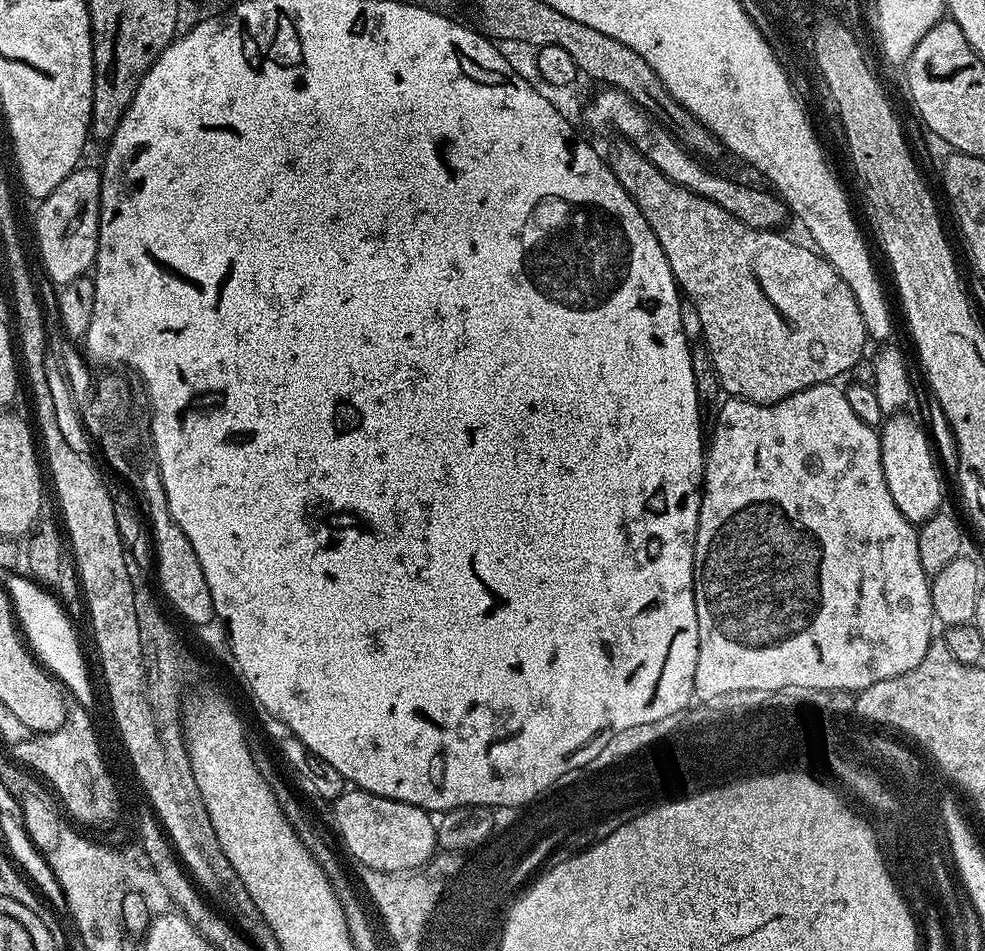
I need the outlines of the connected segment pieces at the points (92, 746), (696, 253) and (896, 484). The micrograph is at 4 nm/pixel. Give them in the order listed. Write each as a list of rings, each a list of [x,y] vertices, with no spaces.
[[[80,702],[69,703],[63,726],[53,732],[32,734],[28,740],[15,745],[15,759],[37,777],[48,779],[47,787],[60,795],[59,803],[63,811],[68,811],[77,825],[108,824],[116,816],[116,784],[100,753],[100,740],[96,737],[92,716],[84,706]]]
[[[623,138],[617,139],[617,141],[617,144],[609,152],[606,152],[608,166],[612,169],[614,178],[618,178],[618,182],[622,182],[626,194],[630,194],[630,198],[634,198],[638,210],[642,210],[650,230],[654,230],[654,234],[670,262],[672,277],[676,279],[681,293],[698,310],[704,331],[702,344],[708,347],[708,356],[712,359],[712,368],[716,371],[721,386],[728,391],[729,397],[753,400],[756,404],[777,404],[779,400],[786,399],[790,394],[801,392],[815,384],[827,384],[835,381],[840,378],[836,376],[842,375],[843,372],[844,375],[851,373],[854,365],[865,355],[864,340],[866,341],[866,333],[862,314],[858,310],[858,302],[854,302],[854,294],[850,294],[850,286],[846,286],[846,282],[842,282],[838,270],[834,270],[834,266],[830,266],[830,262],[824,259],[815,247],[809,246],[807,243],[804,243],[805,245],[795,244],[794,241],[779,236],[781,233],[776,230],[751,228],[746,226],[746,222],[738,222],[738,218],[734,218],[734,214],[722,210],[722,206],[702,198],[698,194],[678,186],[670,178],[666,178],[666,174],[662,174],[662,170],[658,170],[658,166],[654,166],[654,162],[647,160],[633,144],[628,143]]]
[[[908,414],[889,415],[884,423],[880,425],[878,431],[880,433],[880,450],[882,452],[882,474],[886,474],[886,486],[890,486],[890,495],[894,498],[894,506],[898,506],[898,510],[902,510],[902,514],[908,519],[909,522],[917,526],[924,524],[933,514],[941,511],[944,500],[944,484],[940,481],[940,472],[936,469],[936,464],[932,461],[932,448],[928,445],[928,436],[922,429],[916,425],[916,420]]]

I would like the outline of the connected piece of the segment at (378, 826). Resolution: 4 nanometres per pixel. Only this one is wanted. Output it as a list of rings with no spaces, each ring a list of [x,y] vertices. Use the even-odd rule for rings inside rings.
[[[359,790],[344,791],[331,808],[340,840],[360,866],[384,872],[409,872],[423,868],[437,853],[437,825],[423,808]]]

